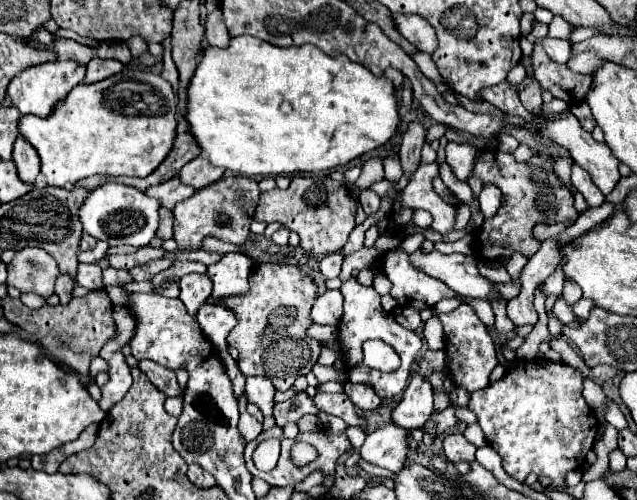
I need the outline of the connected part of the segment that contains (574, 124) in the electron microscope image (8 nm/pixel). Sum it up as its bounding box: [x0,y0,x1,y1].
[540,111,620,195]

